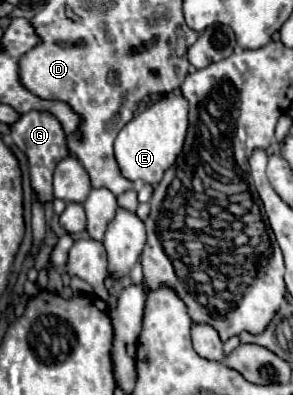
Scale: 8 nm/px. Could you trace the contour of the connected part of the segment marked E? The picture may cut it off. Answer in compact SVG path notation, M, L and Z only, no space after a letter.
M181 93L163 95L151 107L135 115L117 135L115 139L115 159L121 167L123 177L135 181L141 179L145 183L161 181L165 169L173 165L177 155L181 153L185 133L187 133L187 101Z

